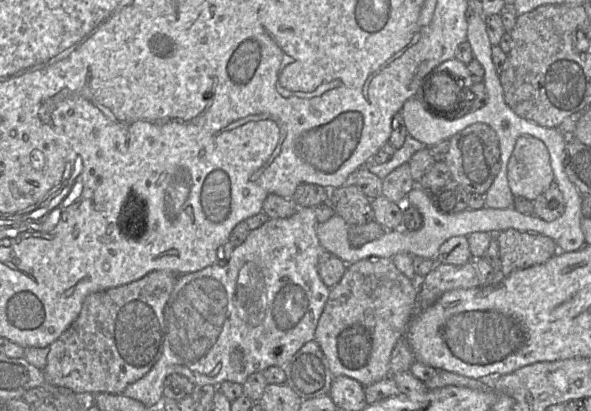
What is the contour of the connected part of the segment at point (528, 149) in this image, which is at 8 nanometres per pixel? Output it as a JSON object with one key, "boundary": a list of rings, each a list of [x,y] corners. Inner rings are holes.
{"boundary":[[[529,135],[516,140],[507,164],[507,181],[513,196],[531,201],[554,182],[547,149],[540,140]]]}

